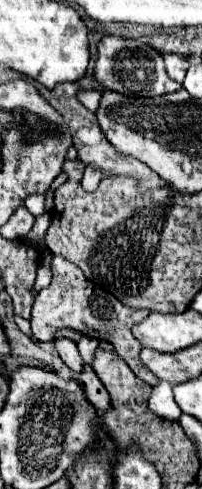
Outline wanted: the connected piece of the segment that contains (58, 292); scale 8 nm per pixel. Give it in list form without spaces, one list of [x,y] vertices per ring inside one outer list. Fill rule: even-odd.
[[[55,255],[53,263],[51,263],[51,271],[53,271],[51,285],[41,289],[33,303],[31,331],[33,331],[35,339],[51,341],[53,333],[59,327],[69,327],[69,329],[81,331],[87,337],[95,337],[99,341],[109,341],[113,345],[115,353],[131,367],[131,371],[139,379],[143,379],[149,385],[155,385],[159,379],[155,379],[155,375],[151,375],[147,371],[147,367],[143,367],[143,363],[139,363],[141,343],[131,335],[131,327],[135,323],[141,323],[149,315],[149,311],[125,307],[113,295],[107,295],[107,291],[103,291],[101,287],[97,287],[89,279],[85,279],[83,271],[75,263],[67,261],[65,257]]]

